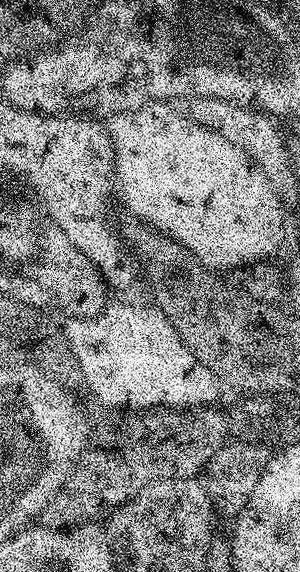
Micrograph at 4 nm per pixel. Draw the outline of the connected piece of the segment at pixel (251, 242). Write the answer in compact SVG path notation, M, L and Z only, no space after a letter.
M166 101L147 103L144 107L137 107L134 111L127 111L124 115L113 116L109 120L108 130L110 140L114 146L114 175L116 176L116 191L122 194L122 203L131 212L133 218L143 220L150 224L155 231L162 232L167 239L174 239L184 249L193 253L194 257L215 273L230 273L235 267L241 267L246 261L254 261L259 258L261 251L274 251L282 243L282 223L278 220L279 196L270 188L270 182L264 178L262 172L250 162L242 153L241 147L232 145L220 133L212 133L206 127L194 122L193 119L173 111L171 104Z

